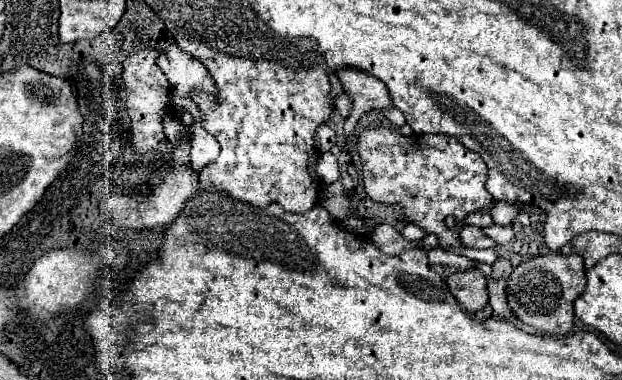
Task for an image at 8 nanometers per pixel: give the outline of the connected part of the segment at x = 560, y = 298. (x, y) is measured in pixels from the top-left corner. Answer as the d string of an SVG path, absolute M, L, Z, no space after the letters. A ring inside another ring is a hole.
M548 254L522 262L506 280L506 296L516 318L546 334L570 334L574 328L574 300L586 288L584 260L578 254Z

